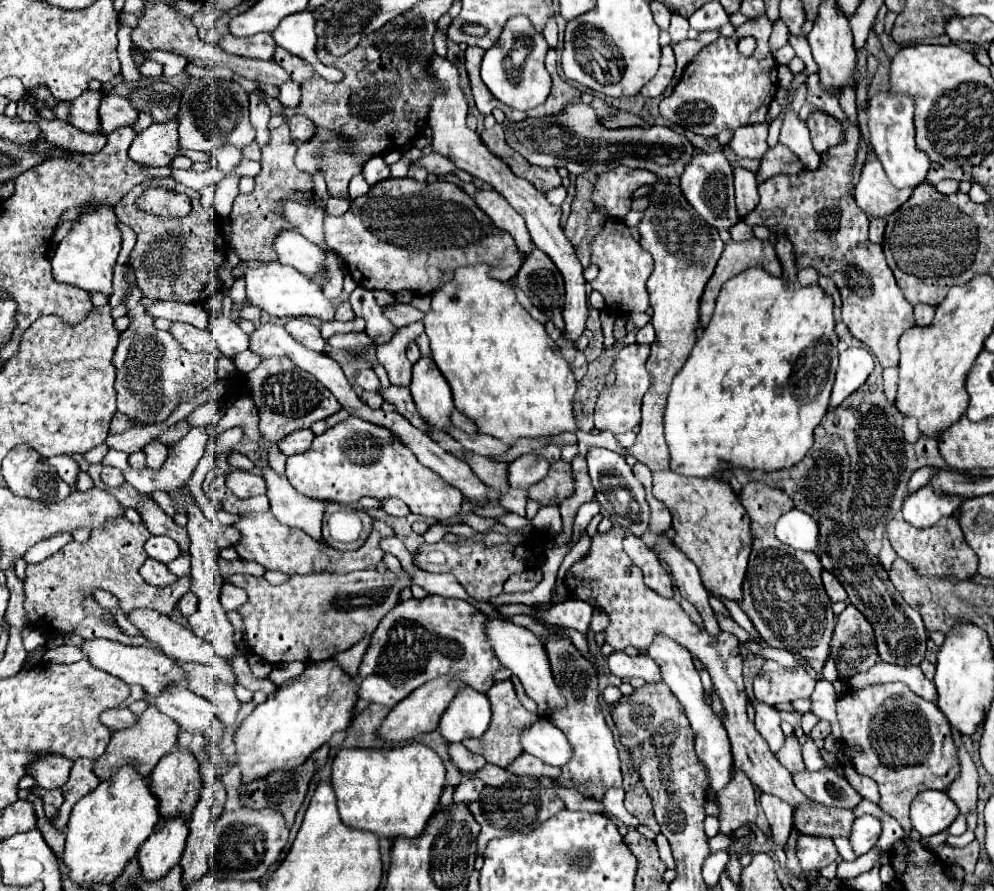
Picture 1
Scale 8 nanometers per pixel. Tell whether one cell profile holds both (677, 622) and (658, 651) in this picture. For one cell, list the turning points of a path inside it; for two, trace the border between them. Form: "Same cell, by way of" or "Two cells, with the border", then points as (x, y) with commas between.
Two cells, with the border (646, 648), (650, 646), (656, 633), (663, 633), (681, 646), (684, 646), (693, 657)

